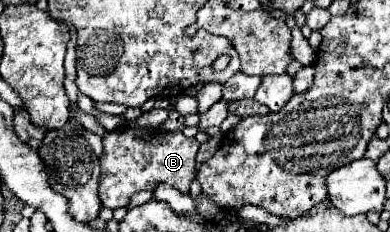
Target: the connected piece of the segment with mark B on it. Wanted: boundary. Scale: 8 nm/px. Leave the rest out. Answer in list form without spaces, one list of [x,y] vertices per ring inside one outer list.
[[[115,129],[103,137],[101,155],[101,179],[99,199],[103,207],[117,209],[127,207],[133,193],[141,189],[153,191],[159,183],[167,183],[181,193],[189,193],[189,185],[195,179],[195,155],[199,151],[197,139],[187,139],[181,131],[177,133],[155,133],[151,141],[145,139],[141,129]]]

